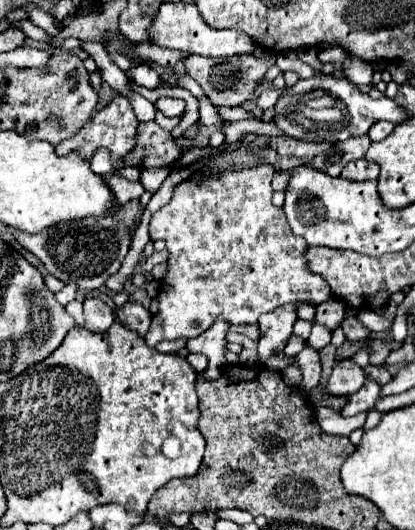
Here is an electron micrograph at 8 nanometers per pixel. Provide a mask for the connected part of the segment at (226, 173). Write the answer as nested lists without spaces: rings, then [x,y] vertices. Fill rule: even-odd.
[[[258,164],[254,168],[218,170],[214,174],[196,174],[190,180],[180,182],[174,188],[170,202],[156,210],[150,218],[150,238],[164,240],[170,252],[168,274],[164,278],[162,294],[158,294],[160,310],[152,318],[152,326],[144,336],[148,346],[156,346],[162,340],[196,338],[212,322],[228,320],[232,324],[256,324],[264,312],[294,302],[294,304],[322,304],[330,300],[330,286],[324,278],[314,276],[304,262],[304,250],[308,244],[304,238],[294,236],[282,208],[272,204],[272,164]]]

